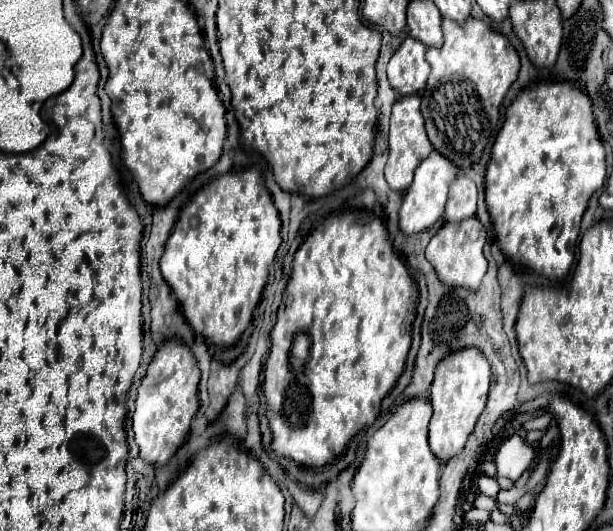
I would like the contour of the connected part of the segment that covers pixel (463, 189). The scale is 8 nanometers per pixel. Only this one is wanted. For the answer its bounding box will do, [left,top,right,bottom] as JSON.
[445,175,477,223]

